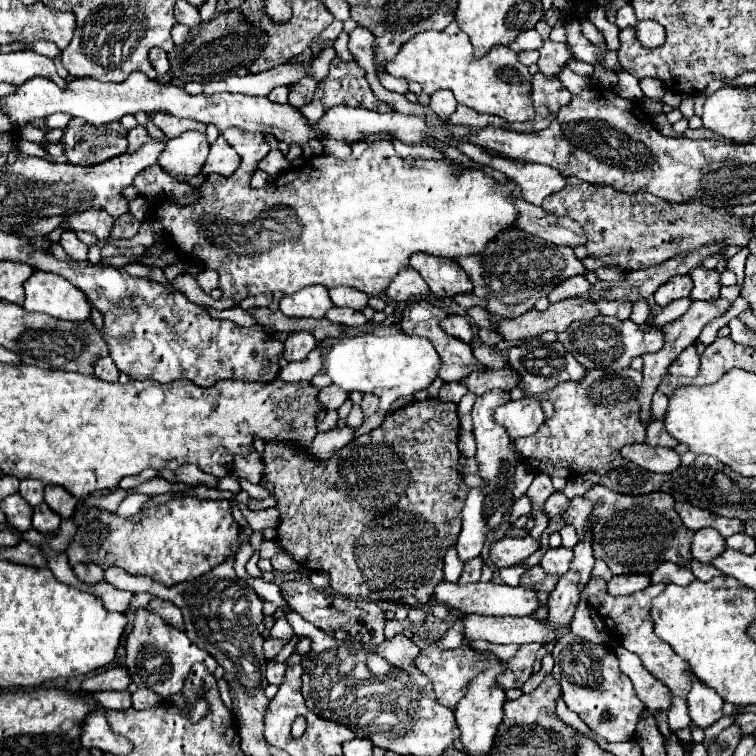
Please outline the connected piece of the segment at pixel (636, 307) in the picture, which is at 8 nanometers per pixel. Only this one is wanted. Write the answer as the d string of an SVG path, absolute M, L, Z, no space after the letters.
M637 300L635 304L633 304L633 312L631 312L631 316L629 316L631 320L635 320L635 322L647 322L647 318L649 318L649 304L645 302L645 300Z

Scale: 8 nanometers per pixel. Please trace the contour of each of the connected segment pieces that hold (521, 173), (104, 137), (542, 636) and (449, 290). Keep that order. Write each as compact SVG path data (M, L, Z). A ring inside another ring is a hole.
M457 144L457 148L467 154L471 160L479 162L479 164L489 164L495 170L501 170L507 178L515 180L521 186L521 194L523 200L531 202L531 204L541 204L541 200L547 194L553 194L557 190L563 188L565 178L559 174L558 170L551 166L543 166L543 164L515 164L509 162L507 158L501 156L489 156L487 152L483 152L481 148L477 148L475 144Z
M71 118L61 138L65 156L71 164L95 166L127 152L127 130L119 122L89 126L79 118Z
M459 614L463 624L463 636L469 642L485 640L489 644L547 644L557 638L555 630L539 620L511 618L511 616L479 616L479 614Z
M415 254L415 256L411 256L411 266L423 276L423 280L429 284L429 288L435 296L455 296L459 292L471 292L471 282L469 282L467 274L453 260L439 260L439 256Z

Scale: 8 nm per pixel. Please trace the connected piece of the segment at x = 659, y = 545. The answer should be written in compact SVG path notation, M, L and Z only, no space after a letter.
M593 484L583 498L593 502L595 558L605 560L613 574L651 574L663 562L679 566L687 566L691 562L693 556L689 548L693 532L679 520L669 494L649 492L631 496Z

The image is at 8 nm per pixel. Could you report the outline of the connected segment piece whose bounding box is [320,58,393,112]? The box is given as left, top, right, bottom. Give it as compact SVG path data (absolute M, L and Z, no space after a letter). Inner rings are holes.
M335 58L329 68L329 76L320 84L323 90L324 110L333 106L353 106L353 108L365 108L373 112L387 112L393 110L389 104L381 102L373 90L369 88L365 80L363 68L359 68L355 62L345 64L343 60Z

